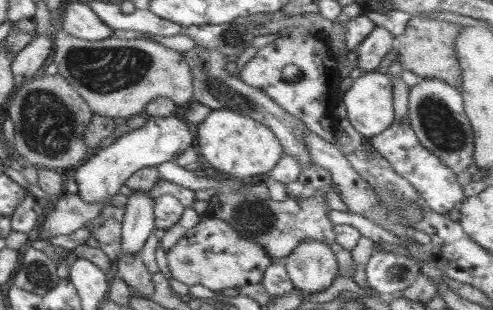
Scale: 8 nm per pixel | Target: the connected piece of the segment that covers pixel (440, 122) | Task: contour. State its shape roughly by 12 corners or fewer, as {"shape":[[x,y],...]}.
{"shape":[[438,79],[410,87],[420,144],[454,174],[474,163],[460,89]]}

